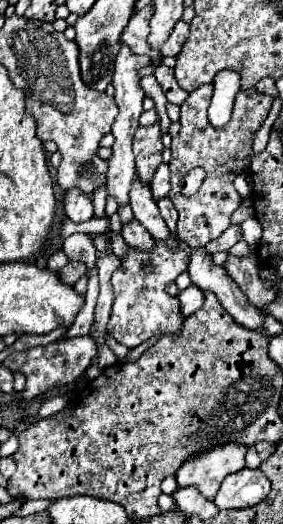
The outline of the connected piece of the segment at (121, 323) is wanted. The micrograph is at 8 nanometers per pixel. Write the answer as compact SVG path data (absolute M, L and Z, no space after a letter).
M156 241L154 253L142 253L142 249L126 245L128 253L124 255L120 269L112 275L114 303L108 321L108 333L122 345L138 347L156 333L170 335L180 331L184 323L180 315L180 301L166 291L166 287L174 283L182 271L186 271L186 257L190 257L190 247L184 241L178 241L178 245L182 245L182 249L166 249L166 245L158 245Z

